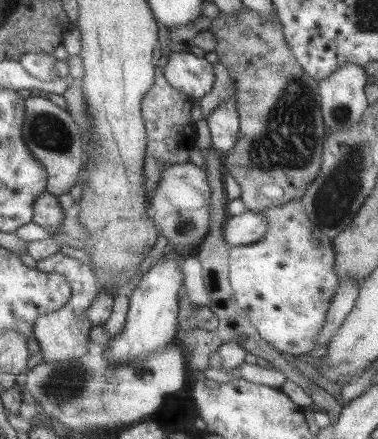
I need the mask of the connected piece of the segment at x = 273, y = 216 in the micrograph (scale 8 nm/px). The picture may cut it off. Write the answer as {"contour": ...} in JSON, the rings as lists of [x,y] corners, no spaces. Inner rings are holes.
{"contour":[[[302,199],[292,200],[292,202],[286,202],[286,204],[270,206],[264,210],[259,210],[257,212],[260,216],[265,218],[267,222],[267,229],[265,230],[262,239],[251,242],[250,244],[244,246],[231,247],[229,254],[229,279],[231,282],[231,287],[233,288],[233,293],[235,294],[236,302],[241,306],[242,310],[250,317],[252,324],[257,328],[260,336],[269,342],[274,348],[278,348],[281,351],[292,354],[296,357],[306,354],[313,348],[317,346],[317,338],[322,326],[324,326],[324,321],[326,320],[326,313],[329,309],[331,300],[336,294],[336,290],[339,287],[339,278],[337,278],[335,273],[335,252],[333,249],[333,239],[331,239],[327,234],[322,231],[317,232],[315,224],[308,218],[308,213],[302,205]]]}

